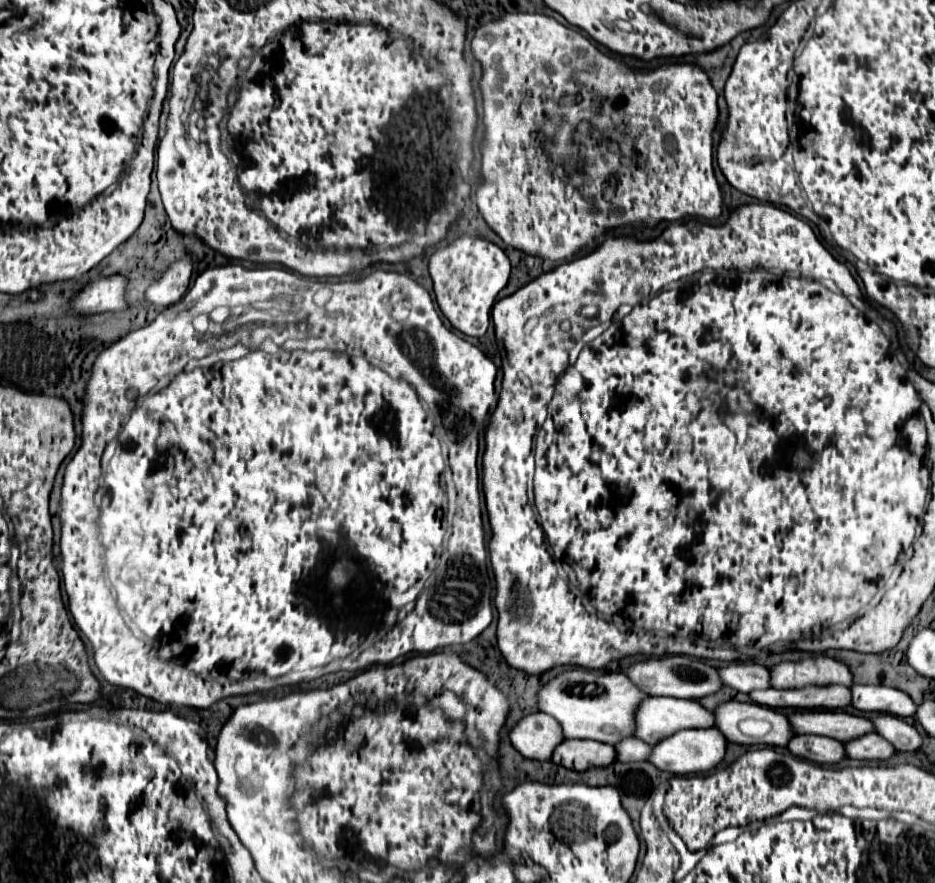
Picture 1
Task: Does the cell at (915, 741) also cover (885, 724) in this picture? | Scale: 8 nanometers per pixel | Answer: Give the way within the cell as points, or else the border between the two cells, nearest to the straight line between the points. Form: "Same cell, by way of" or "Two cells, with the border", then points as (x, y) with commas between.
Same cell, by way of (915, 739)

